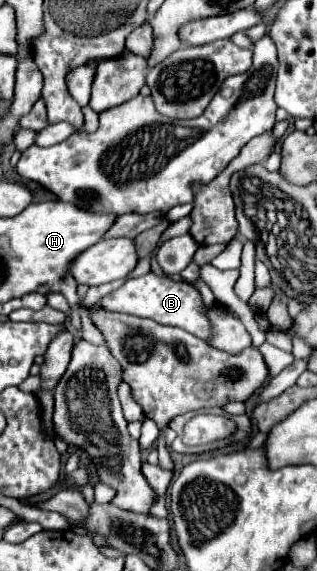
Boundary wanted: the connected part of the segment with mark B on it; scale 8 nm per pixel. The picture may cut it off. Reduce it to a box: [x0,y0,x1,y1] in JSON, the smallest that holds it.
[101,272,211,340]

